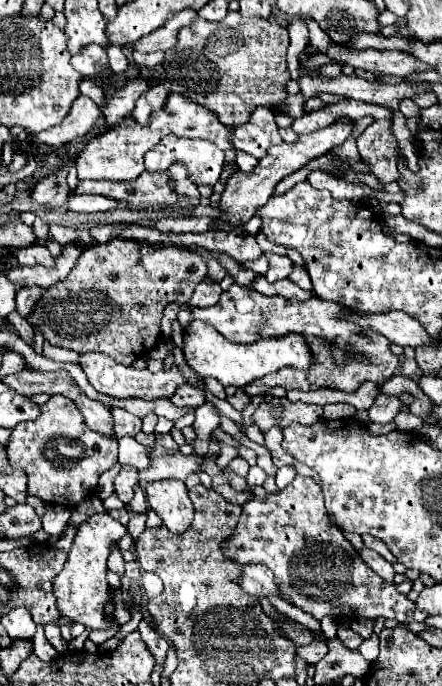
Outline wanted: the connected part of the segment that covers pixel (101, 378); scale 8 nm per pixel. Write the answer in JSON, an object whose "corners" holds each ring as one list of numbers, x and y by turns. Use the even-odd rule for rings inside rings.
{"corners":[[90,352,80,356,80,364,88,376,88,382,92,384,94,390,108,394,112,398,142,398,142,400,156,400,156,398,170,398,178,384,188,384,188,380,182,376,180,368,172,364,168,370,160,370,156,374,150,374,148,370,138,370,132,366,124,366,114,362,110,356,102,352]]}

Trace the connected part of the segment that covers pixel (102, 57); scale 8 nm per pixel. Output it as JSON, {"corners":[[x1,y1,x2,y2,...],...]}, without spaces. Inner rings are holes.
{"corners":[[86,46,86,50,80,50,70,60,70,64,84,78,90,78,90,80,96,76,96,62,108,64,108,60,106,60,106,48,102,48,102,46]]}

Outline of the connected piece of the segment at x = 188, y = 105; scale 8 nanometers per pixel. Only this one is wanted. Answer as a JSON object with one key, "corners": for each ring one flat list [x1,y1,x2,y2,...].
{"corners":[[170,94,166,100,166,106,160,112,154,112,150,116,148,124,116,124,102,136,92,138,84,150,80,152,76,166,78,166,78,178,88,180,134,180,144,172,144,154,156,146,166,134,176,134,180,138,202,138,216,144,220,150,232,150,230,146,230,128,222,126,218,122,216,114,210,114,210,110,204,110,204,106,198,106,196,102,190,102,182,98,180,94]]}

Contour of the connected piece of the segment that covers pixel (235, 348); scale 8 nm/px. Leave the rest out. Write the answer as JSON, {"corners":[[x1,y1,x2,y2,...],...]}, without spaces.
{"corners":[[192,322,186,328,184,338,184,356,192,370,196,370,200,376,216,378,224,386,246,386,270,372,276,372,280,368,296,368,296,370,310,370,314,364,310,342,304,334,282,334,278,338,262,338,252,344,236,344,228,342,218,330,204,322]]}

